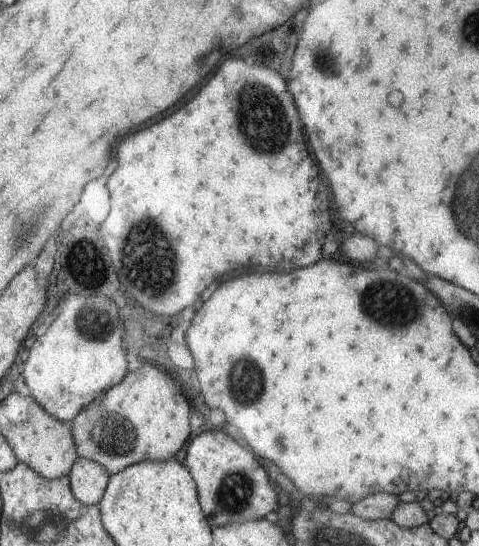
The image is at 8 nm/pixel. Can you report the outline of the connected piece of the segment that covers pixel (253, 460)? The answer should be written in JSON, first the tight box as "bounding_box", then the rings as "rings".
{"bounding_box":[184,430,278,527],"rings":[[[210,430],[196,436],[188,446],[184,465],[196,481],[198,498],[211,527],[264,518],[268,512],[278,510],[276,490],[258,464],[257,455],[228,432]]]}

